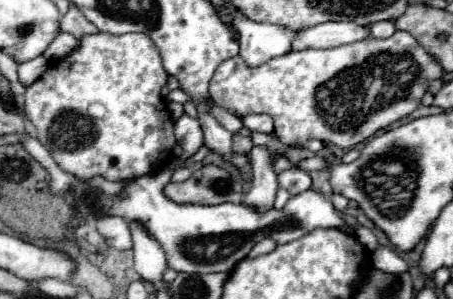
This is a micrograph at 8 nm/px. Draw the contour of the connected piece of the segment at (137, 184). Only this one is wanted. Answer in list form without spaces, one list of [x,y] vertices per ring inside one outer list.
[[[19,135],[23,147],[49,171],[51,183],[49,191],[53,195],[73,197],[73,217],[69,219],[69,227],[79,227],[85,223],[85,217],[105,217],[117,215],[125,221],[135,221],[145,227],[145,231],[157,239],[167,255],[167,265],[179,273],[217,273],[231,271],[235,263],[247,257],[251,247],[263,237],[273,237],[277,243],[289,243],[317,227],[345,227],[345,221],[339,217],[341,213],[333,207],[329,197],[319,191],[309,189],[307,193],[299,193],[287,201],[283,209],[269,209],[259,213],[245,205],[191,205],[191,203],[175,203],[165,195],[165,185],[169,183],[173,169],[165,167],[155,173],[135,177],[129,181],[109,181],[105,177],[79,179],[67,171],[63,171],[47,153],[47,149],[31,135]]]

